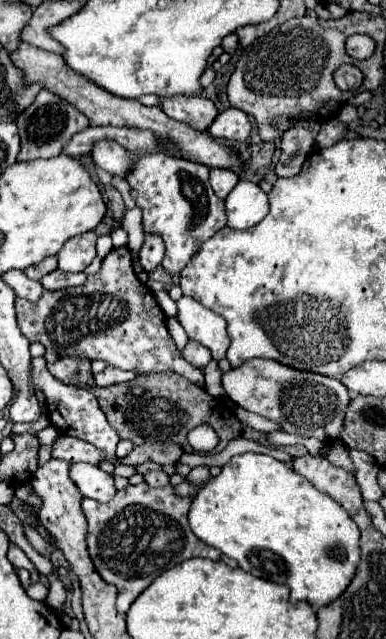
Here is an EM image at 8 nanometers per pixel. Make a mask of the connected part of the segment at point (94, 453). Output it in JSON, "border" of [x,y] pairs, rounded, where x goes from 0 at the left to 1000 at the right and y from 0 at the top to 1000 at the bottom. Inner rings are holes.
{"border":[[[161,679],[140,692],[135,714],[155,720],[176,720],[176,723],[207,720],[207,723],[233,723],[233,726],[259,726],[275,720],[275,714],[264,714],[264,707],[254,707],[254,701],[244,701],[233,692],[218,692],[171,679]]]}

